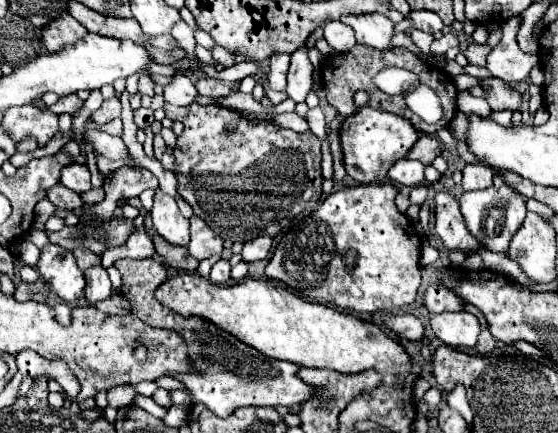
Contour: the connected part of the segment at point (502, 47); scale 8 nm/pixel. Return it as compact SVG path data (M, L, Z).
M513 16L501 26L503 38L501 42L491 50L487 56L487 70L491 76L507 82L507 84L519 84L523 82L529 72L539 66L539 56L537 54L527 54L517 46L515 34L519 30L519 16Z

